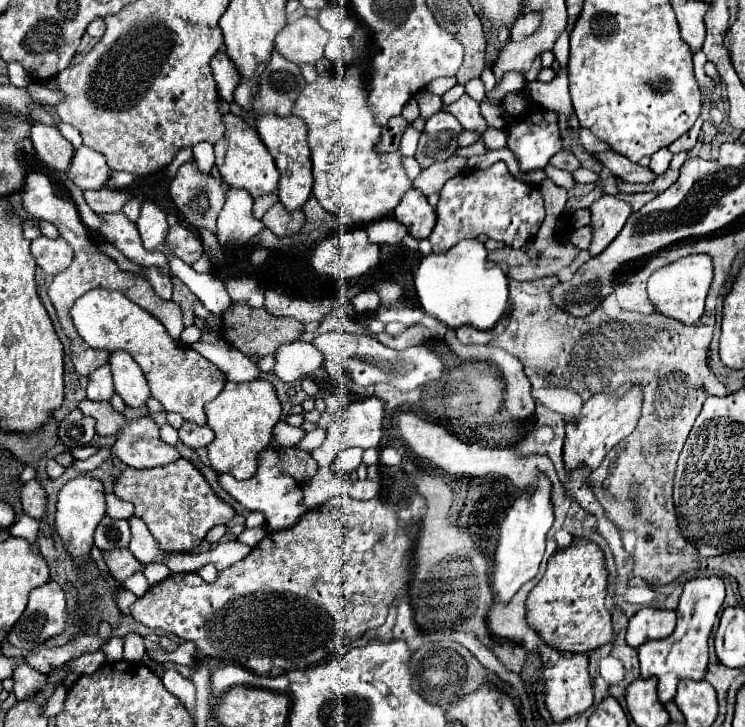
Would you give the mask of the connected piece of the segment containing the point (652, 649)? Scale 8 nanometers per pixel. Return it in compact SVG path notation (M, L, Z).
M716 575L712 577L696 577L686 581L684 591L680 595L680 603L676 609L678 623L672 635L666 639L648 641L638 647L640 653L640 671L642 677L658 677L658 699L668 703L676 695L676 685L682 679L704 679L708 667L708 635L716 621L716 615L722 609L724 601L724 581Z

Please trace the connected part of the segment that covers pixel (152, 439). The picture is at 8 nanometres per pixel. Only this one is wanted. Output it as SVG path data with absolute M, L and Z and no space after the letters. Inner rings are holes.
M90 399L82 401L80 411L84 415L90 415L96 419L98 435L114 435L116 437L112 451L128 467L150 469L150 467L162 467L162 465L168 465L168 463L174 463L180 459L180 453L176 451L176 447L172 447L160 439L158 425L154 423L154 419L150 415L142 415L138 419L128 421L122 413L116 413L108 401L90 401Z

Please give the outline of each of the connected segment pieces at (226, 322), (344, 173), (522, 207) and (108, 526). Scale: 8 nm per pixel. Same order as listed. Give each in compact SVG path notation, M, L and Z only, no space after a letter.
M232 303L224 313L222 313L222 325L228 329L228 337L224 341L232 345L234 349L250 355L250 357L266 357L276 351L282 343L300 339L304 333L304 325L298 319L292 317L274 317L270 315L264 307L252 309L246 303Z
M360 27L352 37L356 51L354 67L342 79L320 77L316 83L304 87L294 103L292 115L298 115L308 125L308 141L314 165L314 195L320 205L334 213L354 215L356 225L372 223L392 215L400 197L412 187L402 167L402 153L376 153L374 145L380 139L372 111L366 103L366 85L362 73L366 71L368 35Z
M498 161L488 169L464 169L450 179L440 191L436 213L436 227L428 237L434 253L448 251L458 241L480 235L506 241L508 247L518 249L538 233L544 221L544 201L538 185L514 179L506 163Z
M104 517L102 523L96 529L96 547L100 551L110 551L110 549L120 549L128 547L130 543L130 525L126 519L112 519Z

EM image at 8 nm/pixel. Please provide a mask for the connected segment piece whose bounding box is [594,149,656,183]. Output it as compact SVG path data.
M608 149L604 153L594 153L596 161L600 161L604 167L608 167L612 171L614 177L628 181L628 183L648 183L652 179L656 179L656 175L648 169L648 167L640 167L638 163L628 161L624 155Z

